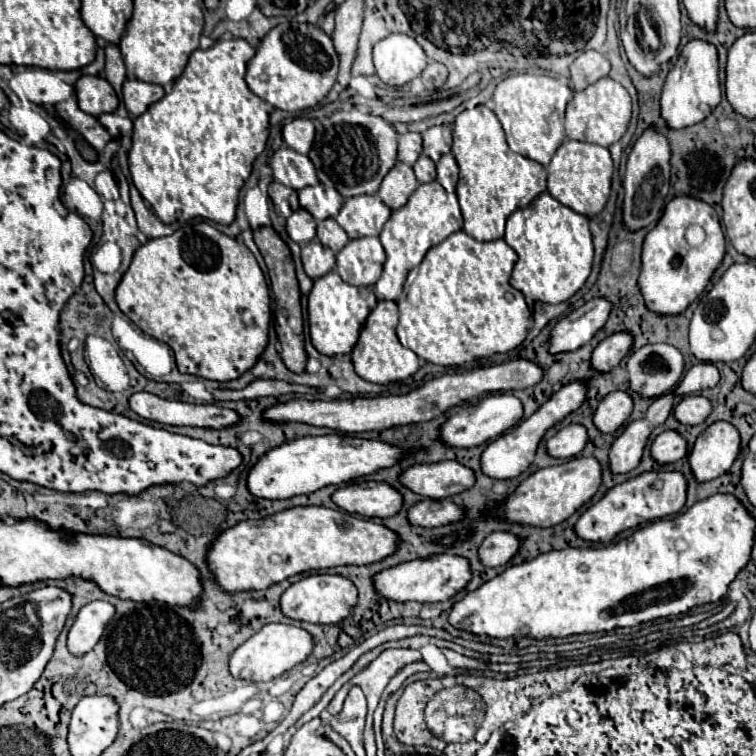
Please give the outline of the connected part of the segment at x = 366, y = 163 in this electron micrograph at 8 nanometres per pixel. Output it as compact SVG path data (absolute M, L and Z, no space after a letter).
M357 108L337 110L327 118L315 120L315 142L309 152L309 160L315 164L319 182L327 188L333 186L343 198L351 198L351 196L359 196L359 194L375 194L381 180L385 178L385 174L397 162L397 132L381 116L363 114Z

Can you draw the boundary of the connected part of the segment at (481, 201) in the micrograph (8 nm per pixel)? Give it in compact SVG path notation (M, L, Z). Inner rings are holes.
M483 104L463 110L455 118L451 152L459 164L459 182L455 192L465 220L463 232L479 242L503 238L507 216L519 208L527 208L535 196L547 190L545 166L511 152L497 116Z

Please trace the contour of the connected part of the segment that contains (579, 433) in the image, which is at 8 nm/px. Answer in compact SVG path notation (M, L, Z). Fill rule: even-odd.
M567 424L555 436L551 436L545 446L553 458L573 458L587 444L587 430L581 424Z

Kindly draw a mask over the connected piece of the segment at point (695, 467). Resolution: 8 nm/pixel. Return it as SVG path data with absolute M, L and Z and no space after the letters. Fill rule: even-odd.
M715 422L701 432L689 452L689 464L697 482L709 482L725 474L741 448L739 432L729 422Z

